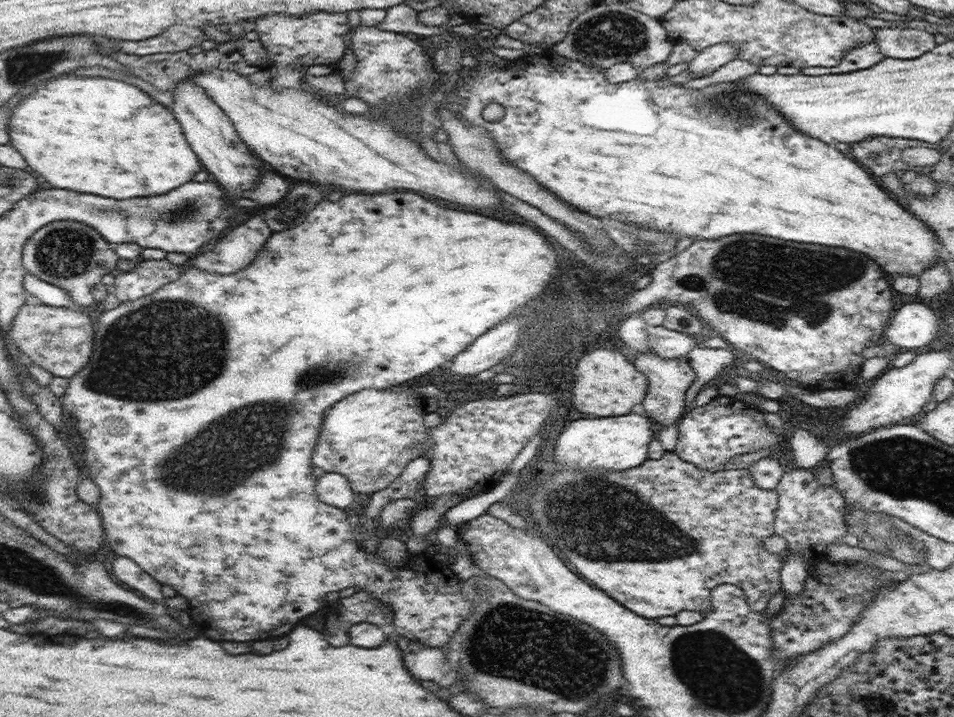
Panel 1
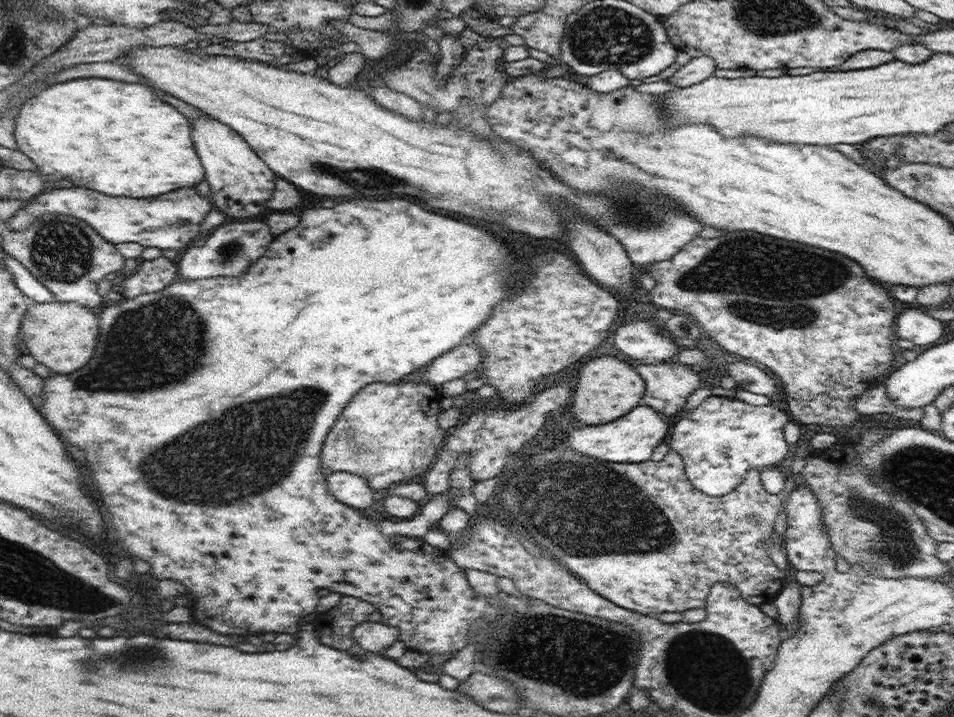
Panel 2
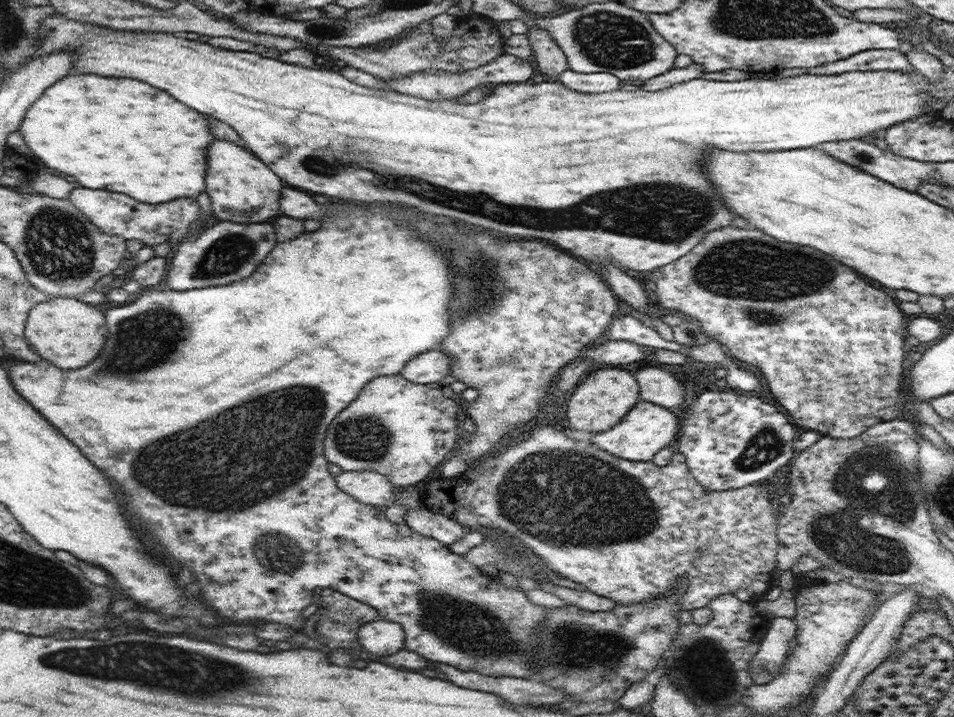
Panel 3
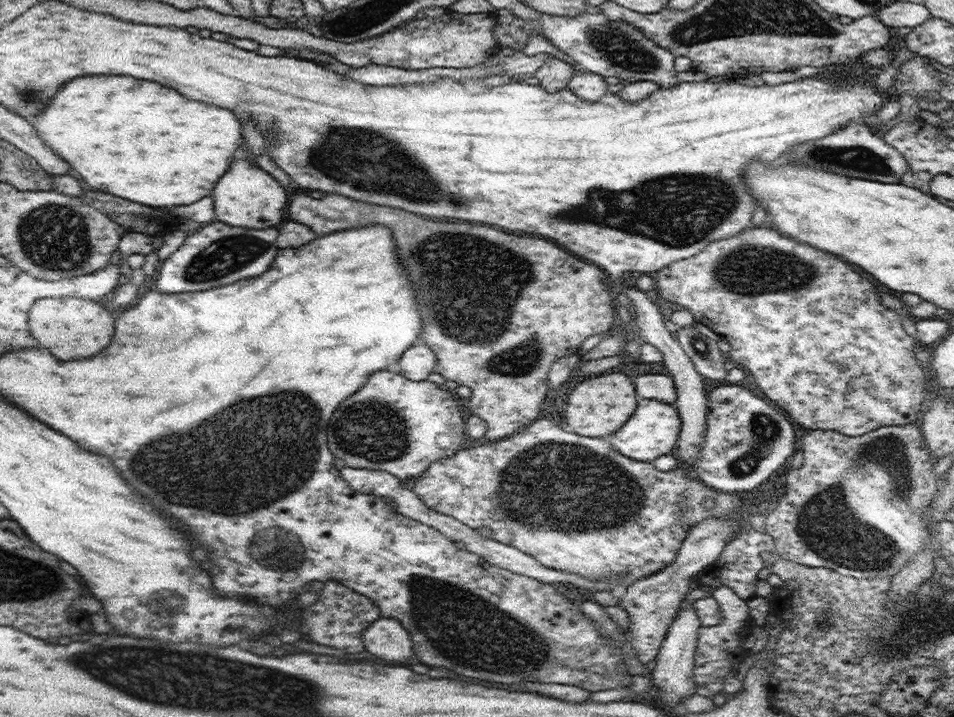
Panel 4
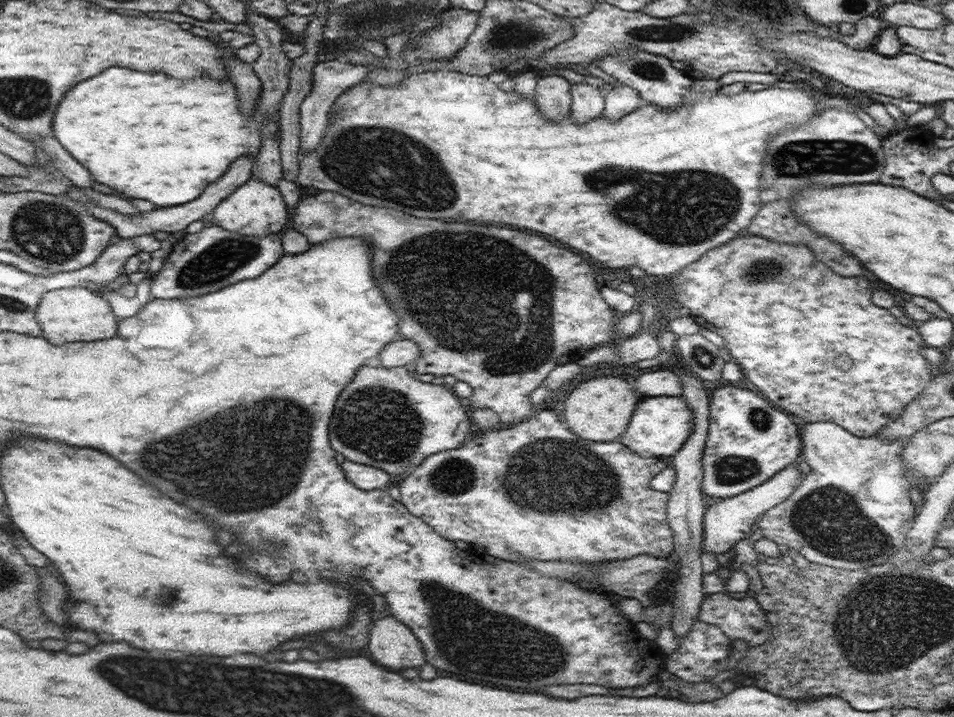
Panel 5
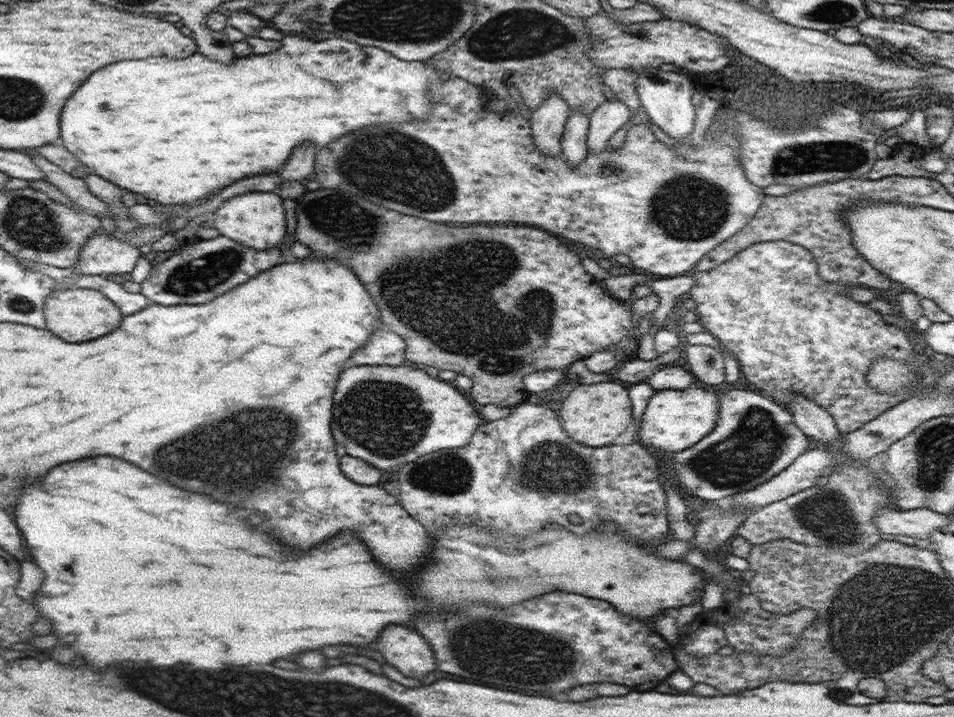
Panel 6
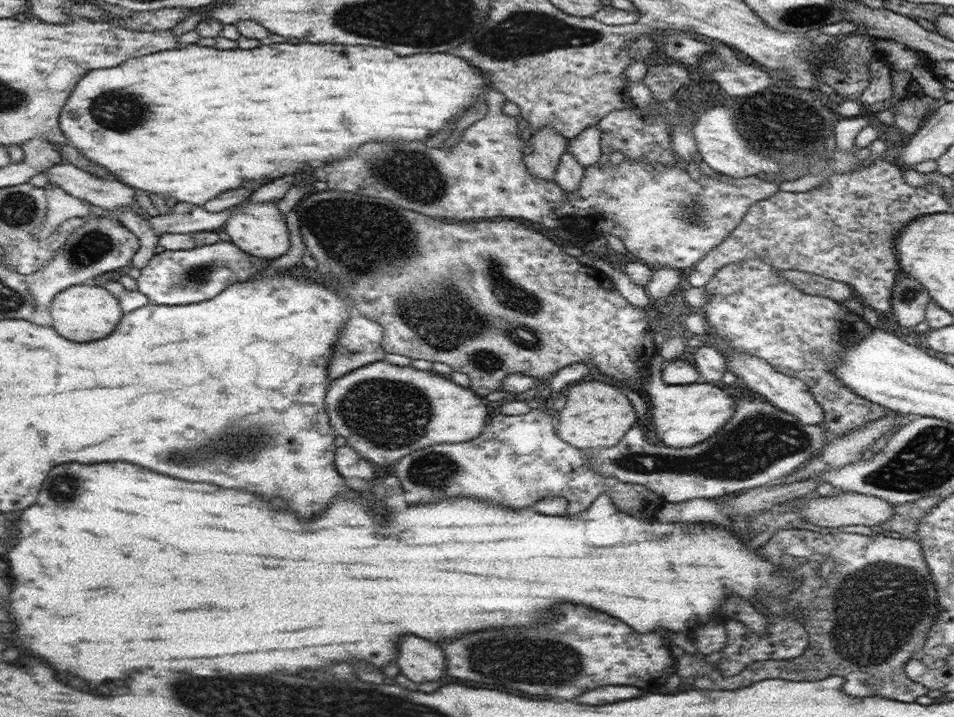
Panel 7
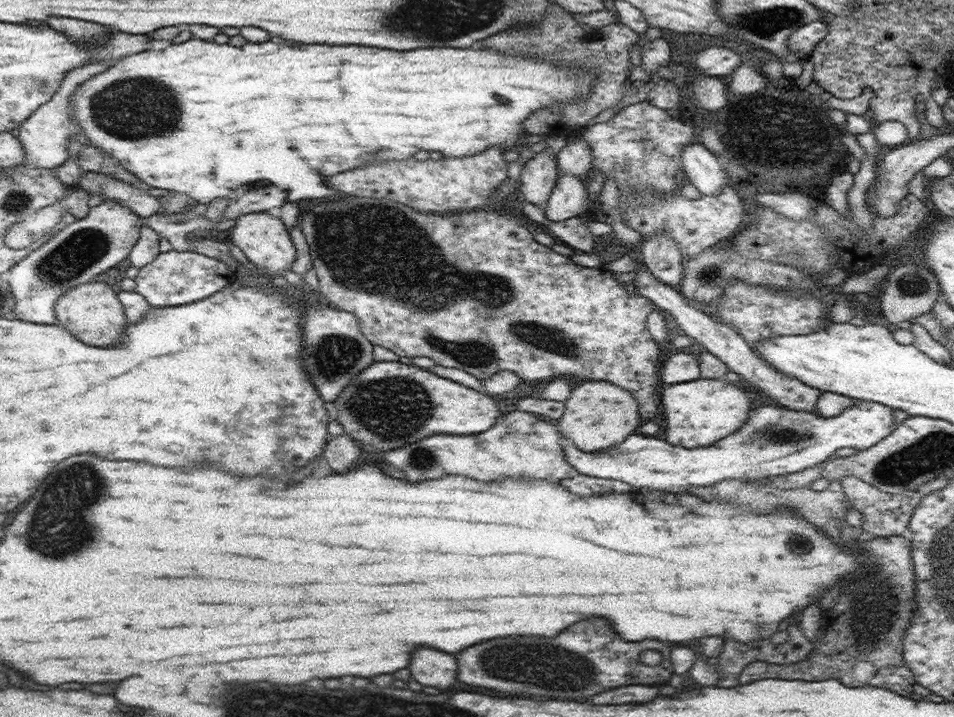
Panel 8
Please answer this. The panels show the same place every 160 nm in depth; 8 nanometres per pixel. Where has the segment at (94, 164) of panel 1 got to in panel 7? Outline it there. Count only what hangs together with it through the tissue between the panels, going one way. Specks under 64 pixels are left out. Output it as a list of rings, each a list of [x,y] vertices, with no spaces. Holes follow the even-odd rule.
[[[266,41],[260,47],[254,49],[216,49],[214,47],[202,48],[202,45],[189,44],[186,48],[174,48],[168,52],[156,52],[142,58],[130,58],[128,62],[116,66],[116,68],[98,68],[88,72],[78,86],[74,88],[68,102],[61,107],[59,124],[62,133],[80,152],[92,162],[114,172],[124,180],[128,186],[147,192],[164,194],[166,198],[176,202],[189,203],[200,208],[206,202],[218,197],[222,192],[235,188],[260,188],[273,180],[280,179],[284,175],[294,175],[300,172],[300,168],[310,166],[326,166],[332,160],[340,160],[348,156],[348,152],[356,150],[364,142],[390,142],[390,140],[402,140],[402,142],[414,142],[414,140],[426,140],[434,134],[438,134],[454,116],[462,116],[466,108],[472,104],[472,100],[478,102],[484,100],[484,90],[488,88],[488,82],[480,74],[480,70],[472,68],[466,59],[456,56],[451,52],[416,54],[416,56],[398,56],[390,48],[362,48],[362,46],[348,46],[348,44],[311,43],[301,41],[294,44],[289,42],[272,43]]]

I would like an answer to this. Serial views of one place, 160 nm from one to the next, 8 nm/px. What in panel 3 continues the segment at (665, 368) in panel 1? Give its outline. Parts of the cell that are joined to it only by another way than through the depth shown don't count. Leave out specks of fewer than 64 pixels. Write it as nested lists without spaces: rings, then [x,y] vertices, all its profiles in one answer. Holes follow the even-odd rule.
[[[644,368],[636,374],[640,396],[666,409],[684,402],[683,376],[672,374],[662,368]]]

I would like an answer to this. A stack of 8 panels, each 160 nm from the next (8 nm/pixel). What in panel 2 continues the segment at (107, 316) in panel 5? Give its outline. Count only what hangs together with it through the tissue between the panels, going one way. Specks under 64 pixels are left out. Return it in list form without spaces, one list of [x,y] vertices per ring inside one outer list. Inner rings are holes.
[[[76,302],[31,303],[21,322],[21,334],[29,354],[58,374],[72,374],[92,358],[98,332],[96,314]]]

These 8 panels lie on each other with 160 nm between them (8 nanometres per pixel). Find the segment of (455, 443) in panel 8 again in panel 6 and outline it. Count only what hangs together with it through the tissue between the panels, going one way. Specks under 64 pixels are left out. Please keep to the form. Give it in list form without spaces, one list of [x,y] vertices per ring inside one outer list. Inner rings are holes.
[[[524,402],[513,407],[507,417],[482,421],[468,445],[433,451],[402,466],[398,471],[398,499],[404,510],[430,532],[442,532],[450,524],[470,522],[482,528],[496,528],[498,532],[512,536],[530,536],[550,526],[560,526],[584,536],[590,530],[596,530],[604,518],[604,522],[612,520],[620,524],[620,530],[628,534],[628,540],[658,546],[664,538],[671,538],[666,517],[667,494],[659,471],[661,461],[652,457],[639,440],[634,442],[636,444],[602,448],[578,444],[566,436],[554,410]],[[570,512],[580,516],[580,526],[570,522]]]

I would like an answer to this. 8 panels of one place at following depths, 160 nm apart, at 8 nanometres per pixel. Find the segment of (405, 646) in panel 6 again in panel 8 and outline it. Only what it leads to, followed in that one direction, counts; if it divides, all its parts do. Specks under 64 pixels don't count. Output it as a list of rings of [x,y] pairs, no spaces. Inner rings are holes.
[[[418,648],[418,652],[410,658],[410,672],[420,684],[446,688],[456,682],[458,666],[452,654],[434,648]]]

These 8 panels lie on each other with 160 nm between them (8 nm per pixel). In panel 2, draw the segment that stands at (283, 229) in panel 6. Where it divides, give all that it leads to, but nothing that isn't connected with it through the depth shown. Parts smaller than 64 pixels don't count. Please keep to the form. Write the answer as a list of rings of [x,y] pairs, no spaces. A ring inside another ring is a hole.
[[[198,117],[192,122],[192,140],[202,160],[206,180],[210,182],[210,200],[216,210],[232,218],[254,218],[268,207],[274,194],[275,172],[255,153],[250,145],[230,126],[214,117]]]

